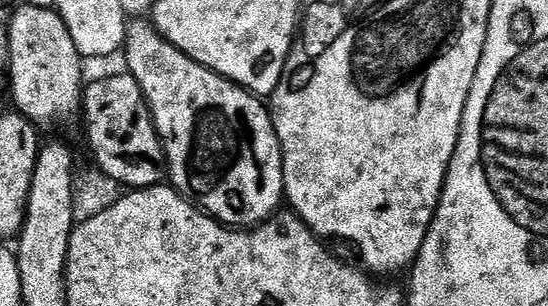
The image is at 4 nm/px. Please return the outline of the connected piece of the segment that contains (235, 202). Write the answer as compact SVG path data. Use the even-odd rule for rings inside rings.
M132 18L128 22L125 50L130 74L143 91L156 132L162 140L170 186L211 218L232 229L254 229L267 222L280 210L279 202L282 204L285 196L283 150L264 100L181 53L144 19Z

